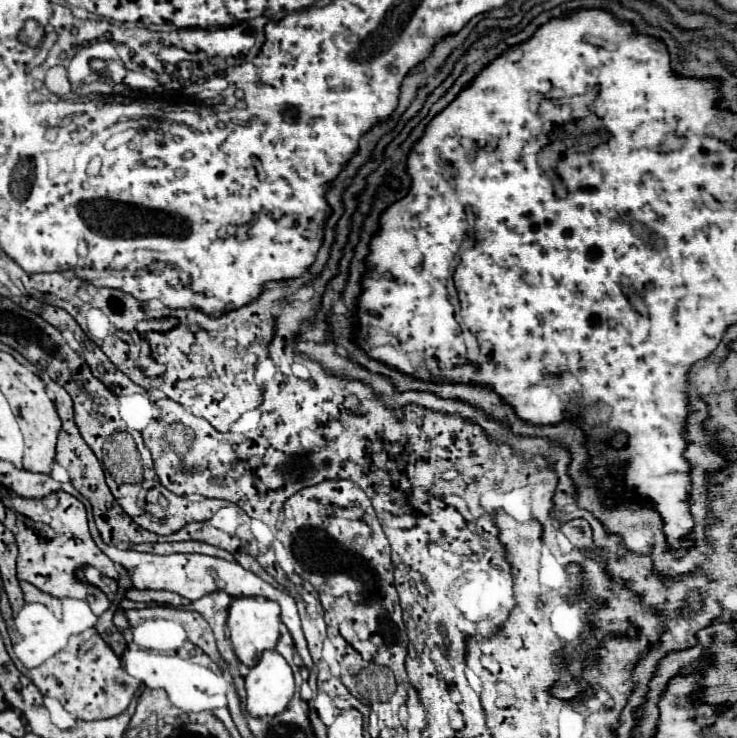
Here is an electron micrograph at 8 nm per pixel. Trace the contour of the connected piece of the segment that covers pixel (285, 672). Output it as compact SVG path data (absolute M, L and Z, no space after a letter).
M267 650L245 676L245 688L245 708L251 716L275 716L287 708L295 694L293 672L279 652Z

